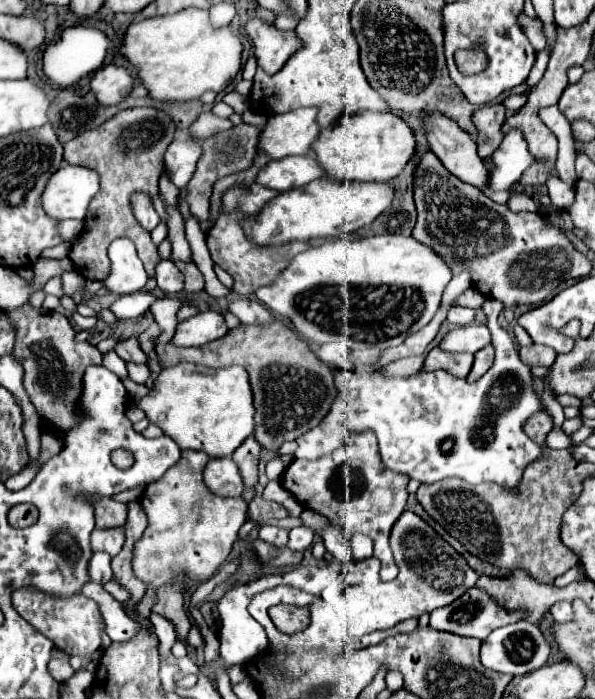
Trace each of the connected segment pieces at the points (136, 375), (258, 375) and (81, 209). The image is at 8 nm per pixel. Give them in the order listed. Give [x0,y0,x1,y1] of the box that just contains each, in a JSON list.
[[128,364,150,384],[156,320,336,452],[42,164,100,220]]

